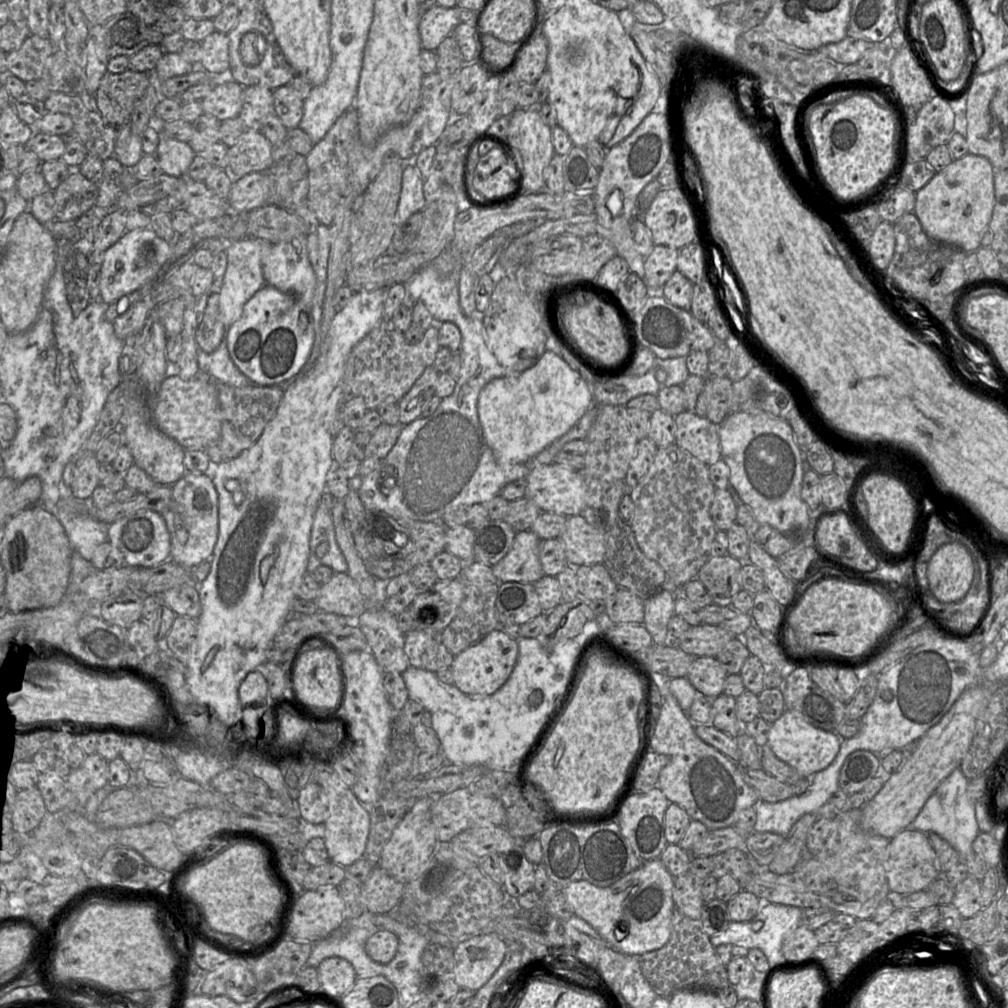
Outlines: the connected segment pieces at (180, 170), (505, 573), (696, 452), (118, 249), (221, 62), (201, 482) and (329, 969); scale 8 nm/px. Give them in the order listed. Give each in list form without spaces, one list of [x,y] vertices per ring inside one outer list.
[[[158,123],[160,127],[160,142],[156,156],[164,171],[164,174],[174,177],[186,177],[188,170],[193,162],[196,153],[192,149],[189,143],[181,142],[170,137],[164,130],[163,125]]]
[[[532,530],[518,531],[510,551],[493,566],[497,581],[534,584],[545,575],[539,557],[540,542]]]
[[[688,410],[676,415],[675,423],[678,446],[708,466],[722,459],[718,425]]]
[[[151,228],[127,231],[115,244],[100,256],[101,299],[108,305],[138,290],[159,273],[172,258],[172,243],[157,236]]]
[[[215,31],[204,39],[202,64],[210,75],[230,70],[229,39],[226,34]]]
[[[187,472],[172,486],[172,501],[161,514],[171,537],[170,559],[192,570],[210,559],[218,538],[218,493],[206,473]]]
[[[329,957],[317,967],[321,989],[330,995],[343,998],[357,981],[353,966],[340,957]]]

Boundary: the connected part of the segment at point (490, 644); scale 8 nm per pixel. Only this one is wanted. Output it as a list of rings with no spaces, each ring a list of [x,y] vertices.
[[[501,628],[494,629],[477,643],[454,656],[450,667],[454,685],[469,696],[488,696],[509,678],[518,659],[518,641]]]

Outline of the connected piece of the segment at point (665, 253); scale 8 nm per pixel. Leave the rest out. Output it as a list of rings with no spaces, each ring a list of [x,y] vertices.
[[[654,245],[644,259],[645,282],[652,292],[659,292],[677,270],[679,249],[666,245]]]

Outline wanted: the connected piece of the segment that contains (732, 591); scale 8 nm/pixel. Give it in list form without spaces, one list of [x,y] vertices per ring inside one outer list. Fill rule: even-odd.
[[[728,554],[712,556],[699,570],[697,578],[707,588],[713,603],[729,608],[742,589],[739,573],[743,561]]]

